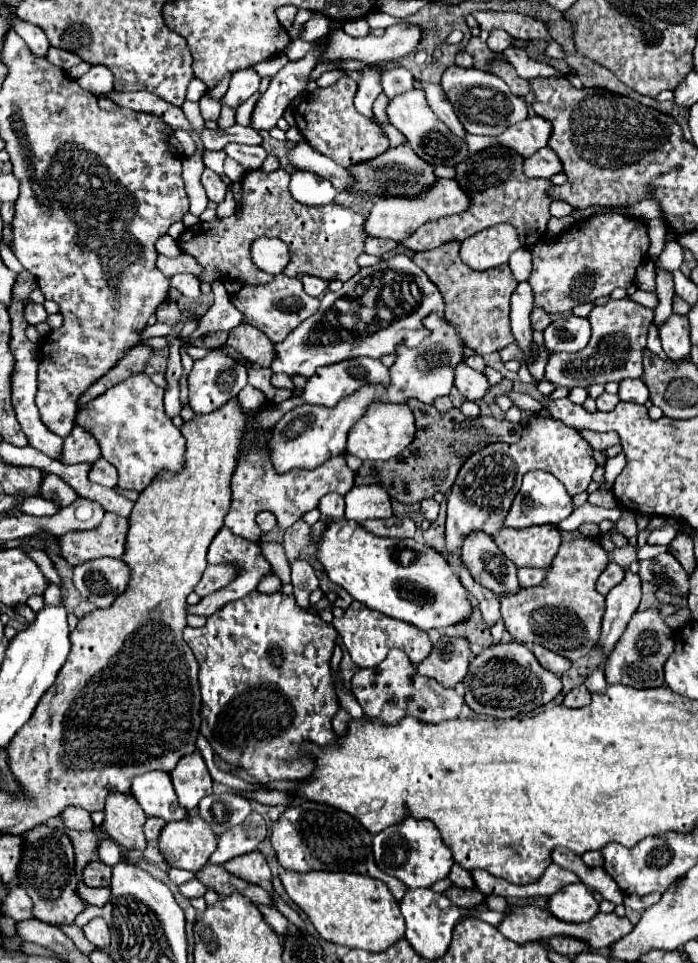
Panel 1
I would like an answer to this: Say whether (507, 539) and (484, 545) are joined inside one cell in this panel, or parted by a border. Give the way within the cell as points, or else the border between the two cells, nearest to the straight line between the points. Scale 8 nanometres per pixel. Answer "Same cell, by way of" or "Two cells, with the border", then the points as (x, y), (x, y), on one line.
Two cells, with the border (494, 536), (498, 548), (500, 548), (508, 560), (511, 560), (517, 566), (517, 569)

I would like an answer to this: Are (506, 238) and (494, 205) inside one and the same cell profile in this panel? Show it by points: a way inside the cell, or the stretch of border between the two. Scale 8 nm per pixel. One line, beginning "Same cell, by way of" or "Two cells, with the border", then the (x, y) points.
Two cells, with the border (461, 243), (466, 238), (486, 228), (490, 228), (490, 226), (506, 223), (511, 224), (517, 230), (521, 247)

